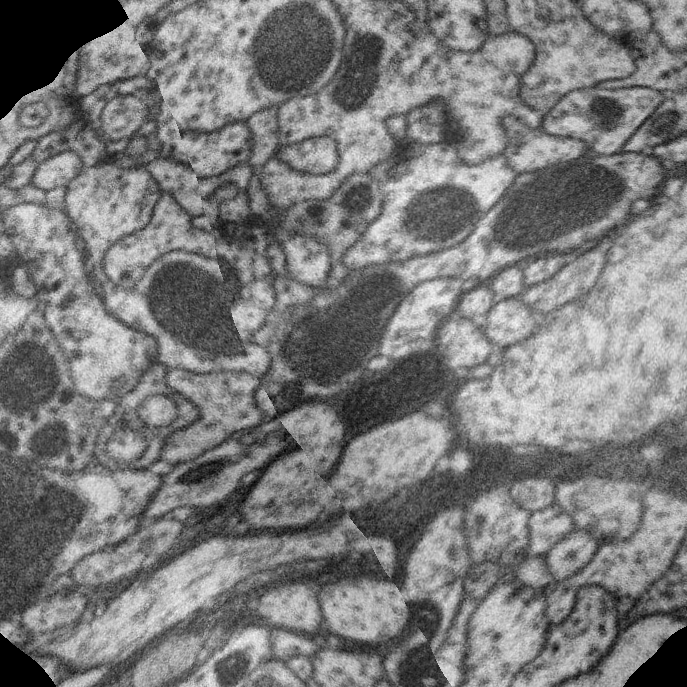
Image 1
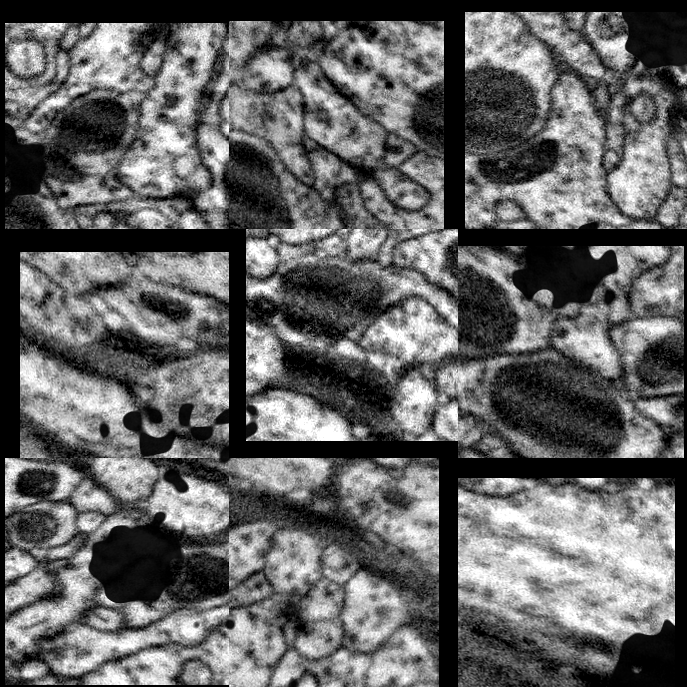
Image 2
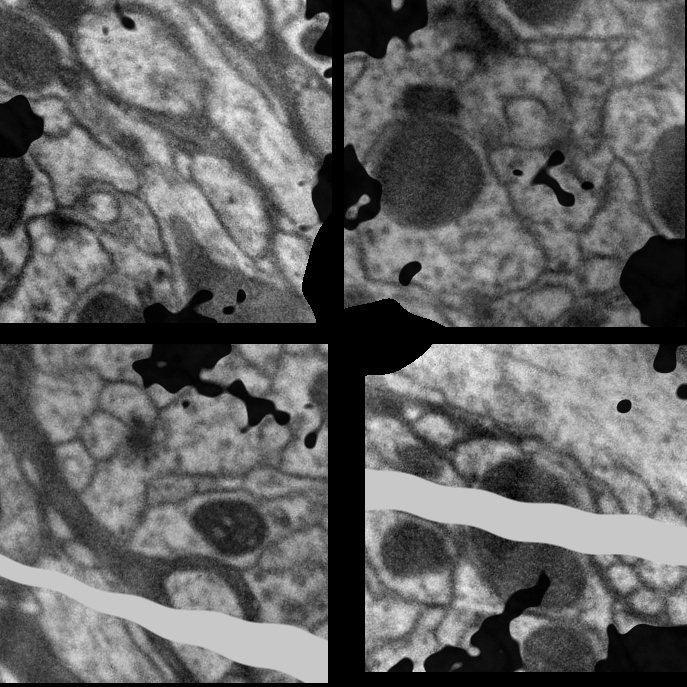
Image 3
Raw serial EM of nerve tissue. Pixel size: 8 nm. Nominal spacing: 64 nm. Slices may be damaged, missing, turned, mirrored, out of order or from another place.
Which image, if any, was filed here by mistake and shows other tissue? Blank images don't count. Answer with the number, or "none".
none

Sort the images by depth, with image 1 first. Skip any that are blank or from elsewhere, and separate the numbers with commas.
1, 2, 3

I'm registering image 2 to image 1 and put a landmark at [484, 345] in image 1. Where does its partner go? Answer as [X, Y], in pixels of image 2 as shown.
[431, 421]

